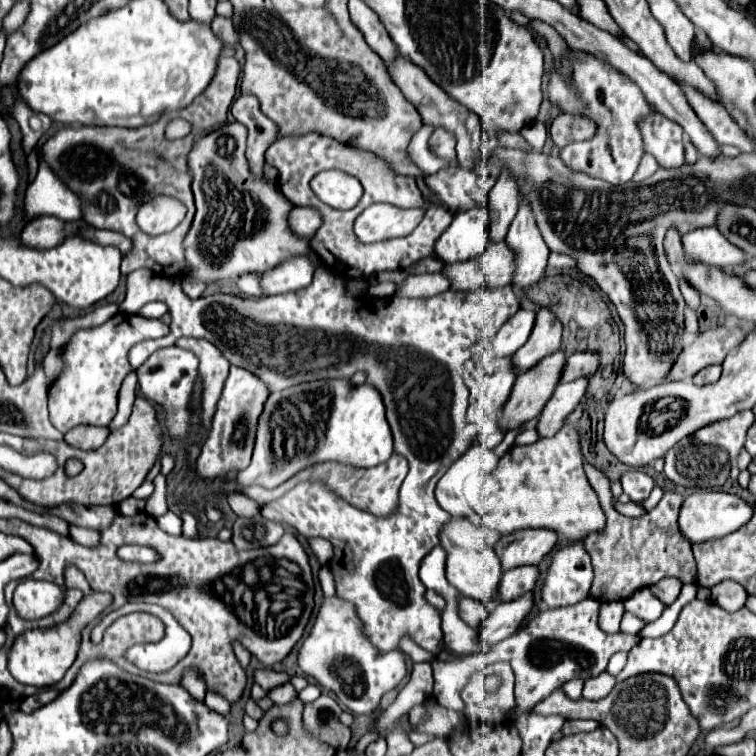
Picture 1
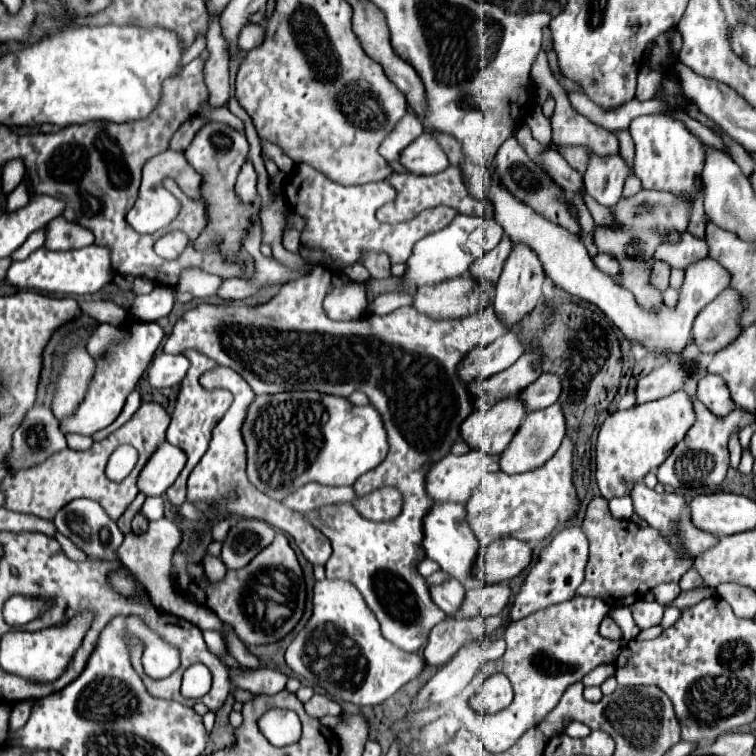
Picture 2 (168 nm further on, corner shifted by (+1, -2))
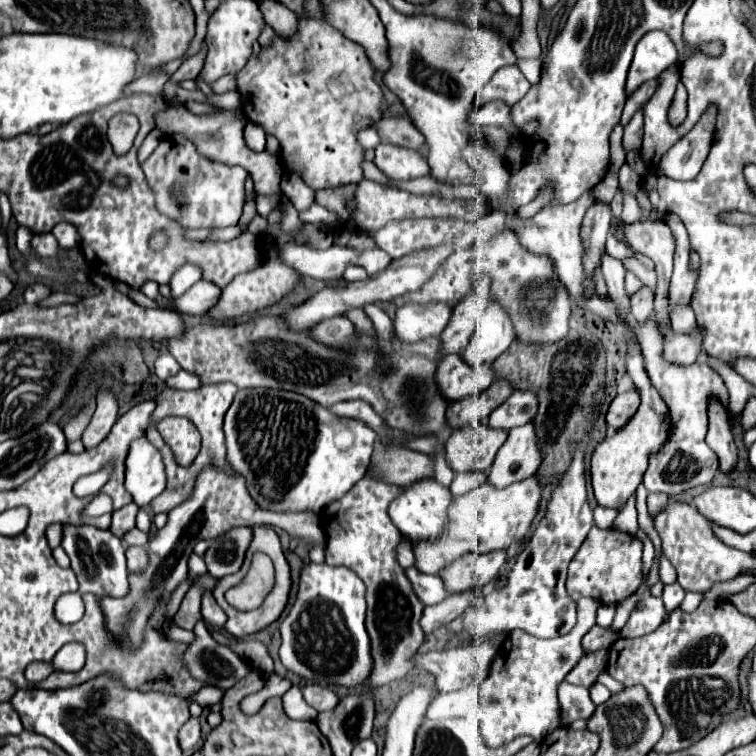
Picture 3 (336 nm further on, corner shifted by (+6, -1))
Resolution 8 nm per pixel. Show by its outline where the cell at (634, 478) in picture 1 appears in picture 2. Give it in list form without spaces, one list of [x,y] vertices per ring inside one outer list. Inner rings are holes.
[[[642,481],[636,483],[636,487],[632,489],[632,501],[634,501],[634,511],[654,529],[660,531],[660,535],[670,543],[670,547],[678,553],[678,557],[684,559],[696,559],[700,557],[704,551],[712,549],[718,543],[718,535],[700,531],[698,527],[692,525],[690,519],[690,509],[684,501],[684,497],[676,495],[676,493],[662,493],[658,495],[654,489],[648,489]]]

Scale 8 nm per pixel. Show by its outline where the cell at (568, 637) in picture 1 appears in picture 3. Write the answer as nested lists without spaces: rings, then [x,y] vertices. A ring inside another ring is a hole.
[[[581,598],[577,602],[577,624],[575,628],[559,638],[541,640],[533,638],[523,630],[513,630],[507,634],[507,650],[505,642],[501,644],[497,656],[491,662],[487,678],[479,688],[479,726],[483,730],[483,738],[487,746],[499,748],[517,736],[533,736],[543,740],[555,728],[559,728],[559,702],[557,702],[557,686],[571,672],[571,668],[585,656],[581,646],[583,636],[591,626],[595,626],[599,602],[593,598]]]

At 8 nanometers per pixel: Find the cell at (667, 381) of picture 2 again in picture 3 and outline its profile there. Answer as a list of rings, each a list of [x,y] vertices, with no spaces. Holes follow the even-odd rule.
[[[631,388],[631,390],[623,392],[623,394],[617,394],[615,400],[609,406],[607,422],[613,428],[621,428],[635,414],[635,410],[639,408],[639,398],[641,398],[641,394],[639,394],[637,388]]]

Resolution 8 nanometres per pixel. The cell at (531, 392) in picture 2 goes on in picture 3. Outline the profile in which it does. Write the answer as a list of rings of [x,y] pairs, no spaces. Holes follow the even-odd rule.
[[[515,390],[491,416],[489,426],[491,428],[505,428],[511,430],[515,426],[521,426],[525,422],[531,422],[537,414],[537,398],[531,394],[531,390]]]

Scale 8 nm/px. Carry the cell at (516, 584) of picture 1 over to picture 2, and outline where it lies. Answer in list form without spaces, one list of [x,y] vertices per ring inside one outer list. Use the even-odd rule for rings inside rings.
[[[506,583],[496,585],[476,585],[464,597],[460,609],[452,615],[454,619],[468,619],[476,615],[496,615],[510,599],[510,587]]]

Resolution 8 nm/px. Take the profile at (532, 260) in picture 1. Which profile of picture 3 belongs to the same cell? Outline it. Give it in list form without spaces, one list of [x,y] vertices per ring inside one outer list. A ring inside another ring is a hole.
[[[491,300],[477,324],[471,344],[463,352],[463,358],[477,368],[483,364],[493,364],[495,358],[501,356],[511,346],[513,340],[515,328],[505,306]]]

